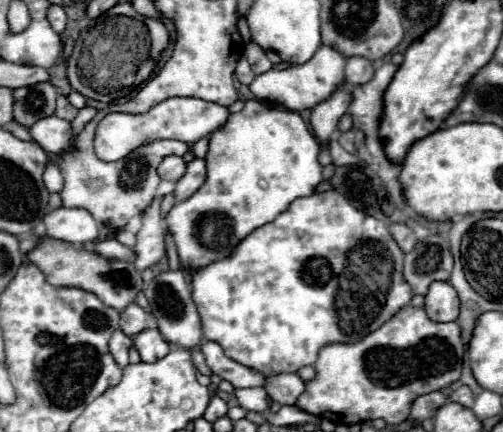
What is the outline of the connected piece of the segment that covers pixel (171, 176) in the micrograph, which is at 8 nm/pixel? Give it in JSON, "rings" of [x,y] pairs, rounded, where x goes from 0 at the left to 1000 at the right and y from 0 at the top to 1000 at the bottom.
{"rings":[[[330,361],[314,384],[314,407],[322,417],[338,417],[338,421],[358,417],[366,407],[366,398],[370,398],[370,375],[358,361]]]}

